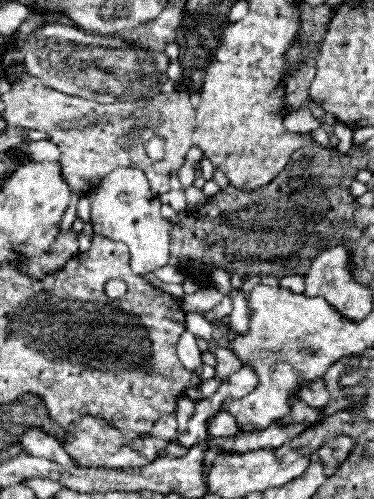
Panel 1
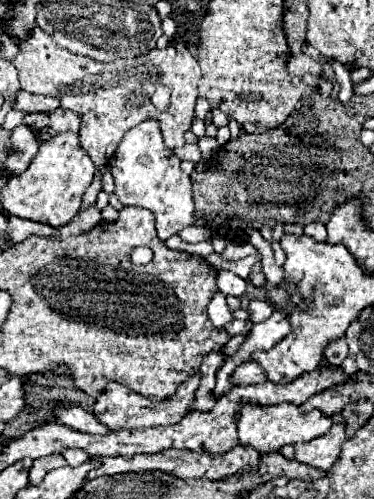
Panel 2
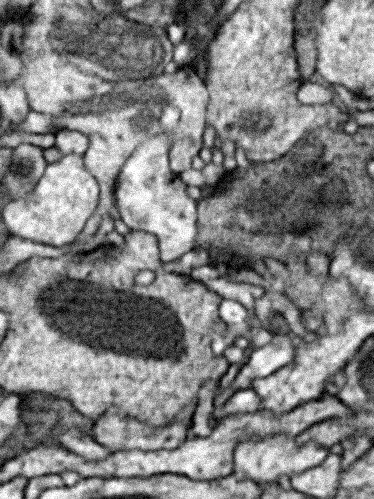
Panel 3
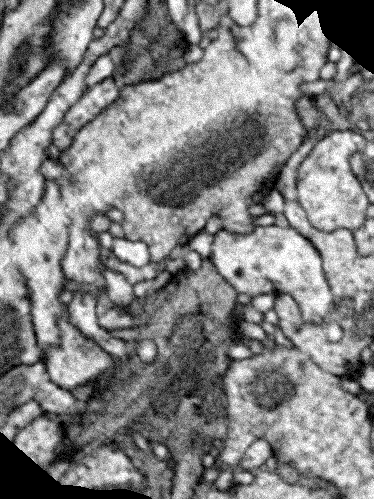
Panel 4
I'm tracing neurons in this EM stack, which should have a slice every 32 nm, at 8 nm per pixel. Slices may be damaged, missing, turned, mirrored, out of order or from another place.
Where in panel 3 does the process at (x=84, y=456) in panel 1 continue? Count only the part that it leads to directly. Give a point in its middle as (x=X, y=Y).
(x=115, y=430)

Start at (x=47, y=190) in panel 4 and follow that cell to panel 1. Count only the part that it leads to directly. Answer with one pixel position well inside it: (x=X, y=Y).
(x=222, y=426)

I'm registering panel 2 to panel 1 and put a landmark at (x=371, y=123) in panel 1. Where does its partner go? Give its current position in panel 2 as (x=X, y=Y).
(x=370, y=64)

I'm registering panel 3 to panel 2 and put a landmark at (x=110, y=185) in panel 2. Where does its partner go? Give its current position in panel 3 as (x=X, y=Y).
(x=115, y=207)

